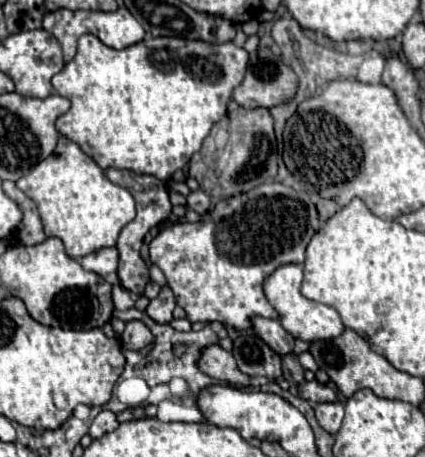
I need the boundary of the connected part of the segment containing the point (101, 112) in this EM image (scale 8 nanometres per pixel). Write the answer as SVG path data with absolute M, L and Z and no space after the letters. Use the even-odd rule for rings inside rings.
M82 35L78 39L76 57L52 77L54 91L72 103L68 113L58 117L56 127L64 137L76 141L102 169L130 169L168 181L174 171L182 169L190 157L202 149L202 141L212 125L226 115L226 105L244 79L246 63L248 53L232 41L206 43L186 41L182 37L148 37L116 51L94 35Z

